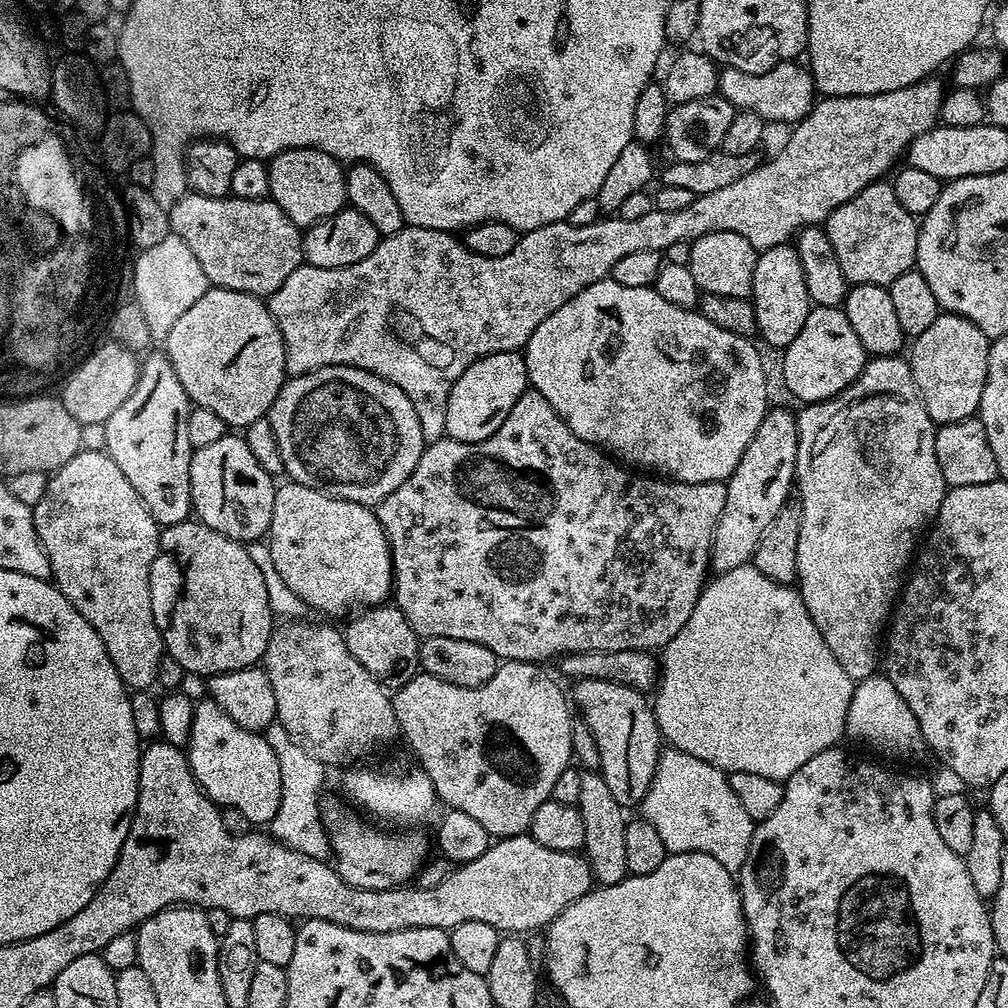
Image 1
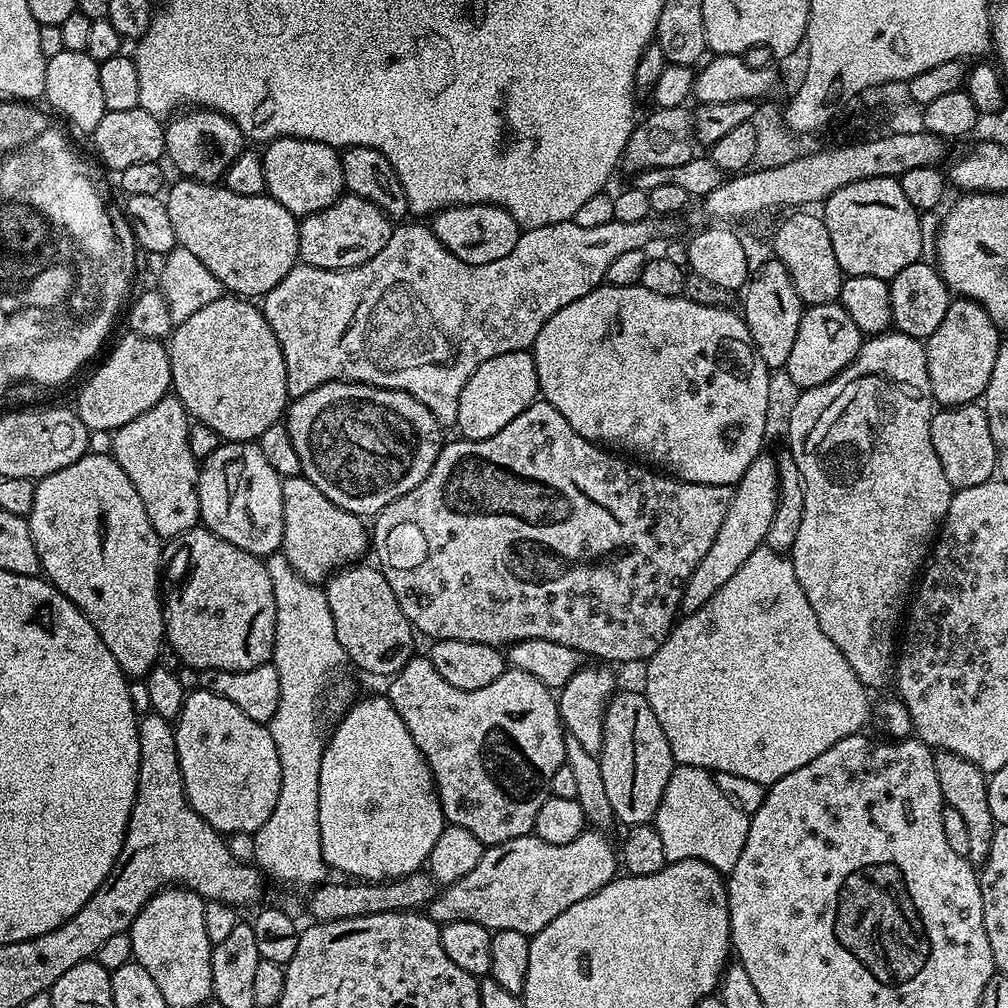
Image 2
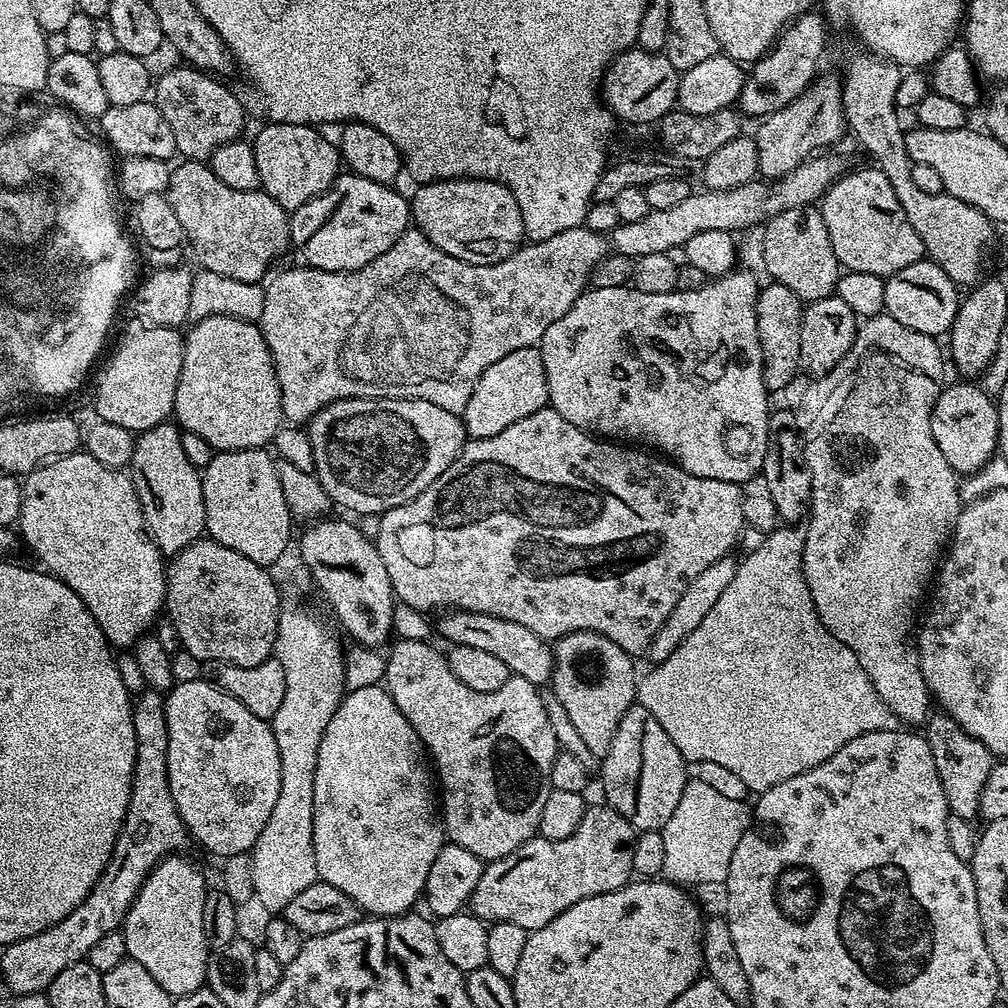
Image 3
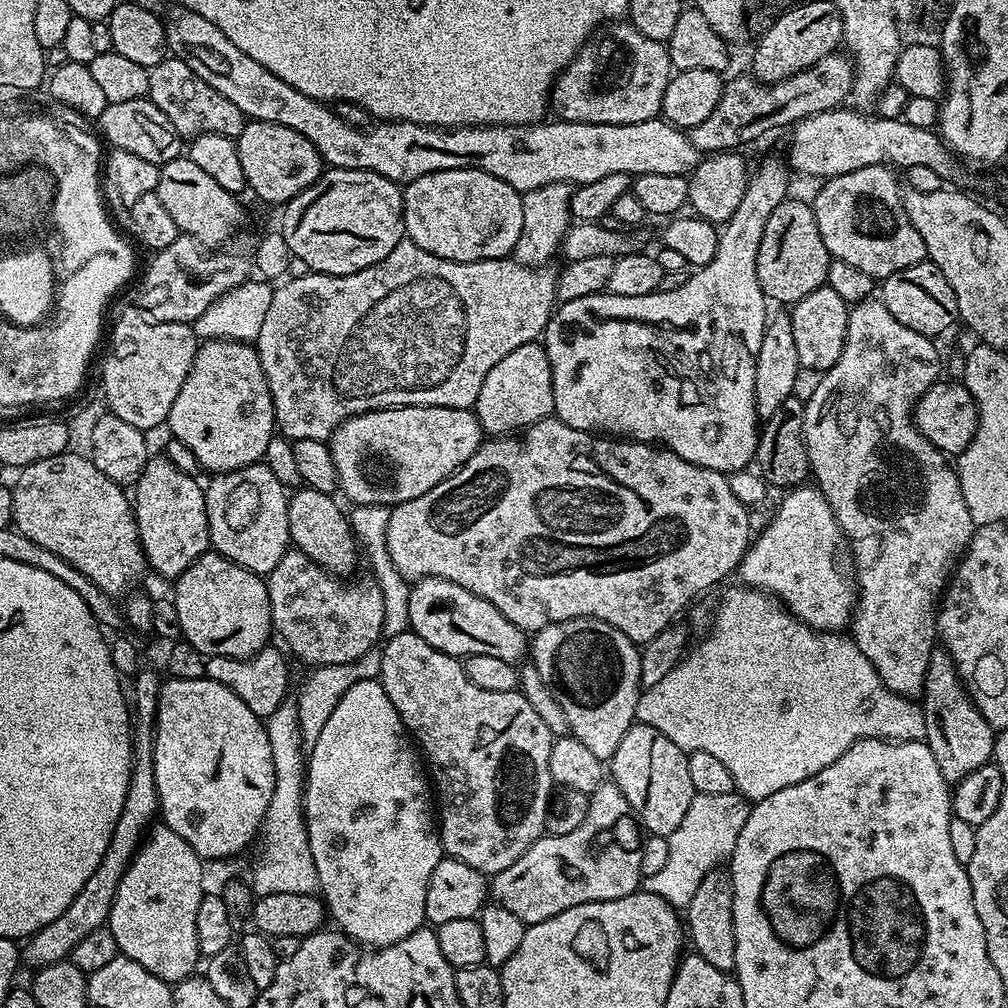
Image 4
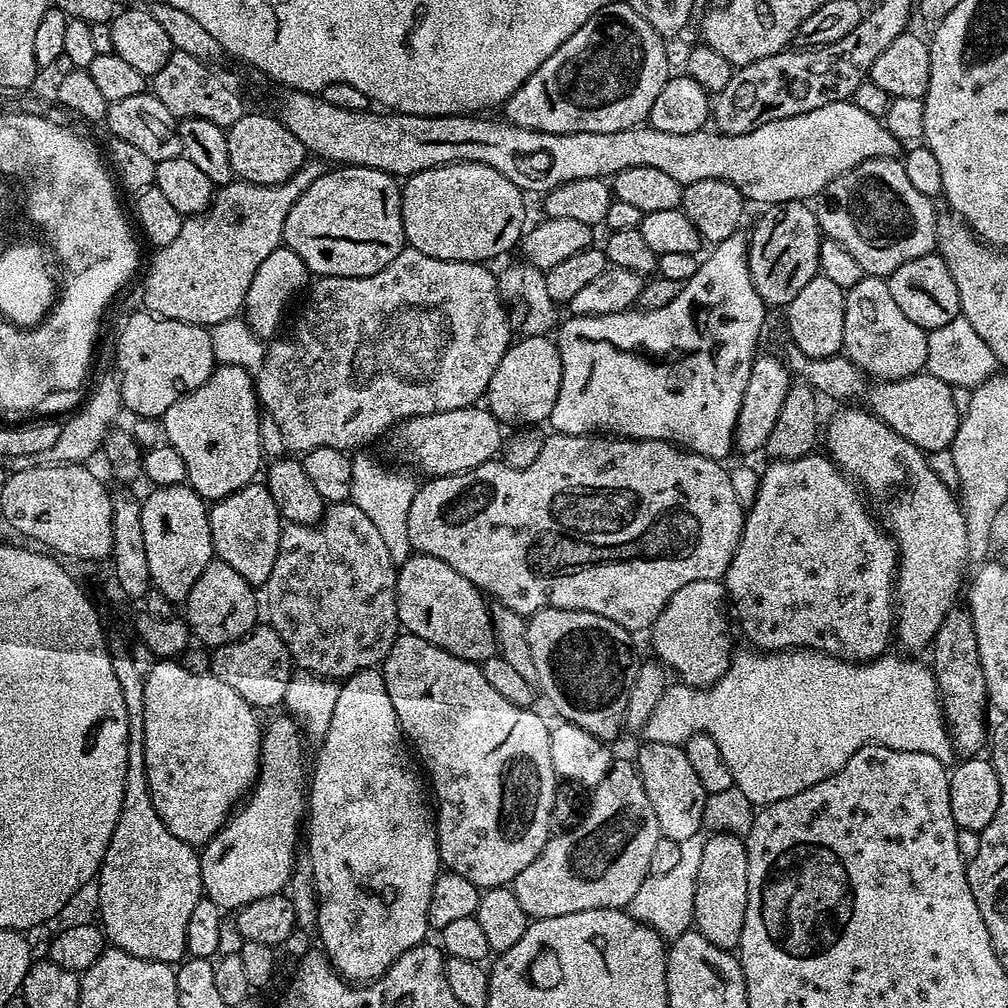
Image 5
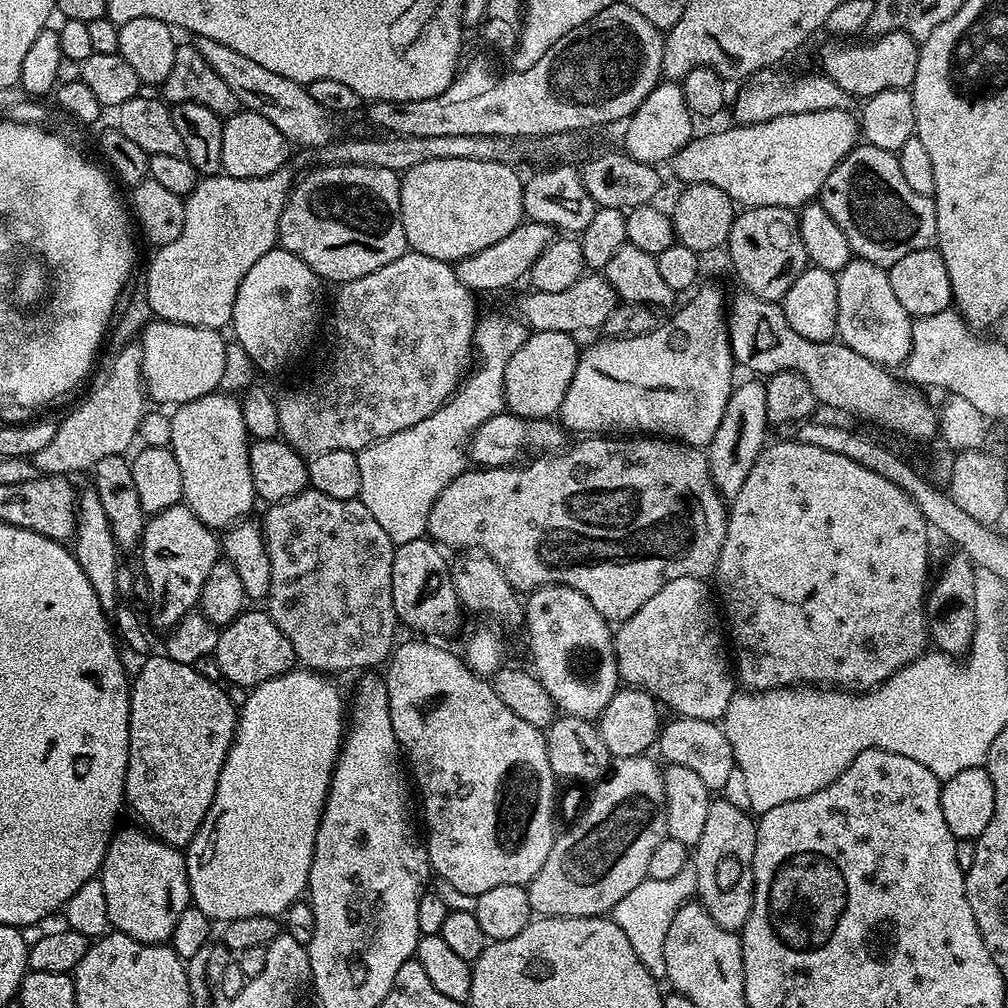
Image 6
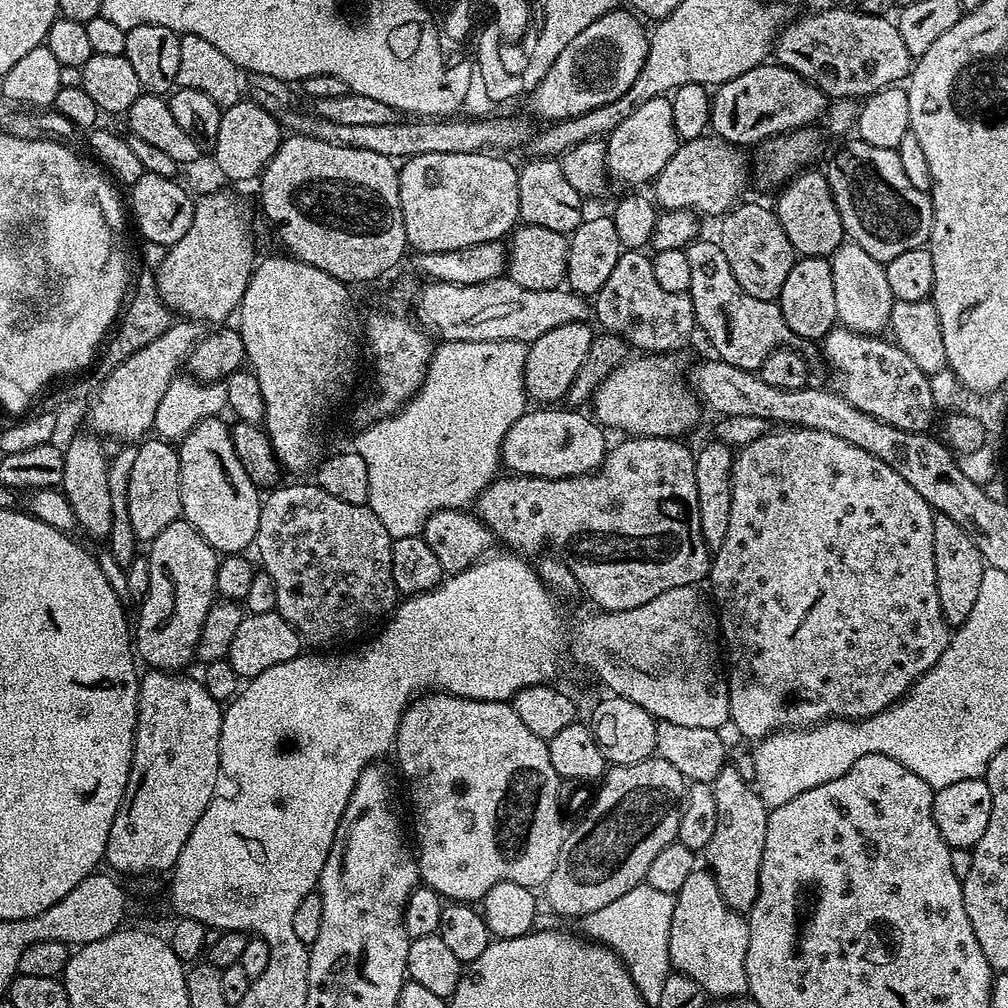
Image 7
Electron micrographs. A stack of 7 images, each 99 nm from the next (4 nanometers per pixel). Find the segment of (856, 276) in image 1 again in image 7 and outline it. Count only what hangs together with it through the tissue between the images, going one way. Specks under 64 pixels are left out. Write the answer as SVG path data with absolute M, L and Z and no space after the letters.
M852 138L845 148L840 148L833 154L832 161L826 167L826 175L832 197L838 206L838 214L842 218L845 237L851 243L862 246L862 250L866 250L870 258L886 265L898 258L898 254L906 254L906 250L927 245L932 233L932 197L929 193L916 189L907 180L895 148L870 146L870 142Z

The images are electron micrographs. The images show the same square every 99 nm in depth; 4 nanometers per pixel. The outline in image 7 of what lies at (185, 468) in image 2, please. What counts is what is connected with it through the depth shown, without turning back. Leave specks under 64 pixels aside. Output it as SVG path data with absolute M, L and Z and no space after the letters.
M186 519L175 520L158 534L150 542L152 548L146 552L146 559L149 568L148 592L143 600L139 601L140 617L134 620L134 652L137 657L140 656L148 663L147 667L161 672L179 673L188 663L193 663L196 655L196 643L202 634L202 622L206 622L206 614L212 608L217 599L216 590L216 566L218 563L218 553L215 548L211 548L190 526Z

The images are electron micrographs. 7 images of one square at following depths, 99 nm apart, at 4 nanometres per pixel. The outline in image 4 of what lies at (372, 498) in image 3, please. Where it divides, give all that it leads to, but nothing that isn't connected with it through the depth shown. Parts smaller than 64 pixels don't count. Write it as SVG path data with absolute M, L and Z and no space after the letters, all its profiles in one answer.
M420 404L414 406L406 406L405 408L379 408L373 412L363 412L357 416L349 416L346 422L342 422L332 430L332 439L327 441L330 454L334 458L334 470L338 470L338 488L348 500L352 500L353 505L357 504L383 504L385 506L395 506L418 498L422 494L426 494L426 490L430 490L434 486L438 486L438 482L442 482L450 474L454 474L461 465L465 464L470 457L476 453L484 440L484 431L476 418L475 411L467 408L443 408L442 406L426 406Z

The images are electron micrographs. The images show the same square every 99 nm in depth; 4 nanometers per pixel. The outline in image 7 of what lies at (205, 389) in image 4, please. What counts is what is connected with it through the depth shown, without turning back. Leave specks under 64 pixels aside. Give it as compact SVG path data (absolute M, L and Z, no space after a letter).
M216 419L198 421L179 441L182 516L217 553L240 554L255 545L262 492L234 454L229 425Z

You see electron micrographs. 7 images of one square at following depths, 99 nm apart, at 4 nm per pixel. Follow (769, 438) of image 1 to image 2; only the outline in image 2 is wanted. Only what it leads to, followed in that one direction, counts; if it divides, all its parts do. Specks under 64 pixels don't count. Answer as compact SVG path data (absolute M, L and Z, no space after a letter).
M761 454L746 466L746 474L742 474L739 484L735 485L730 510L722 522L722 530L718 530L718 538L714 538L710 550L706 550L706 558L694 566L694 574L684 587L684 593L680 599L680 612L687 614L697 612L726 582L730 582L730 577L739 570L742 562L754 554L768 539L770 522L774 522L774 510L778 506L778 490L780 489L780 479L778 478L777 457Z

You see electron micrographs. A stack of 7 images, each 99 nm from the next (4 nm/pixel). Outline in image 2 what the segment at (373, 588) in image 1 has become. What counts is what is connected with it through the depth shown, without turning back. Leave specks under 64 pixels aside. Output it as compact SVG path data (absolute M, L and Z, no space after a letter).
M290 476L284 480L282 486L282 498L284 499L284 542L282 545L282 553L289 560L290 566L301 576L304 580L308 580L309 583L314 585L323 585L327 581L328 577L332 575L334 570L339 570L345 566L351 565L353 562L359 561L360 556L365 551L366 553L370 548L370 528L367 523L361 517L356 516L353 512L347 512L338 507L334 502L330 502L326 498L326 494L322 494L322 490L318 490L318 486L314 486L309 480L303 476Z

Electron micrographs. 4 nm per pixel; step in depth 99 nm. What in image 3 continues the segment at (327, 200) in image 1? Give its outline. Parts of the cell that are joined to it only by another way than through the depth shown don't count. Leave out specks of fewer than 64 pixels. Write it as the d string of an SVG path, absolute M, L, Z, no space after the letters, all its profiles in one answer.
M265 123L265 128L251 141L259 187L278 206L291 210L310 202L335 182L342 172L339 147L311 124Z

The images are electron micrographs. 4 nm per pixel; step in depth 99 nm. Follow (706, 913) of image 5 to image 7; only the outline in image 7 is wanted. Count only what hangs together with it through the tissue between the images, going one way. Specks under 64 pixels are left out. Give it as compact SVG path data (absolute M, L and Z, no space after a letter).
M725 766L711 785L716 821L714 834L706 849L706 868L711 872L714 882L718 882L718 894L722 894L726 906L735 912L747 914L752 911L758 898L762 850L766 842L766 822L770 810L756 793L755 787L742 779L731 766Z

